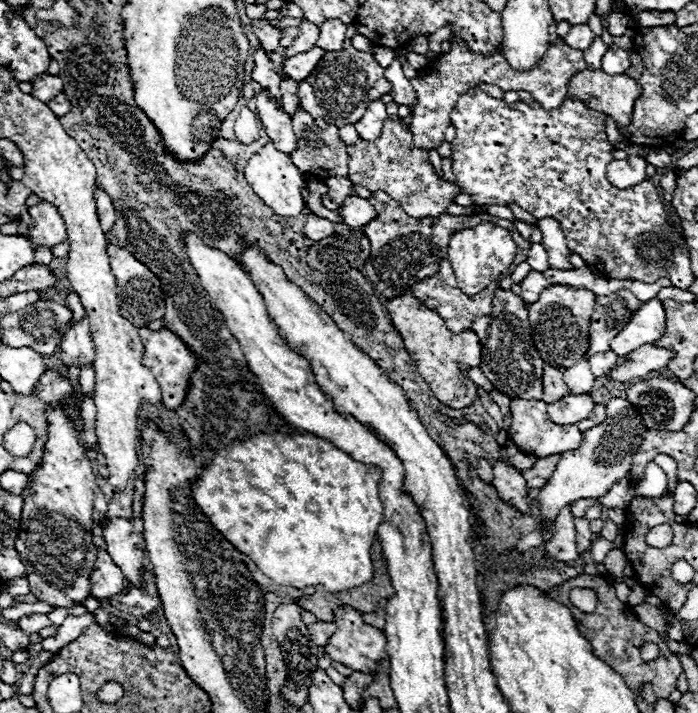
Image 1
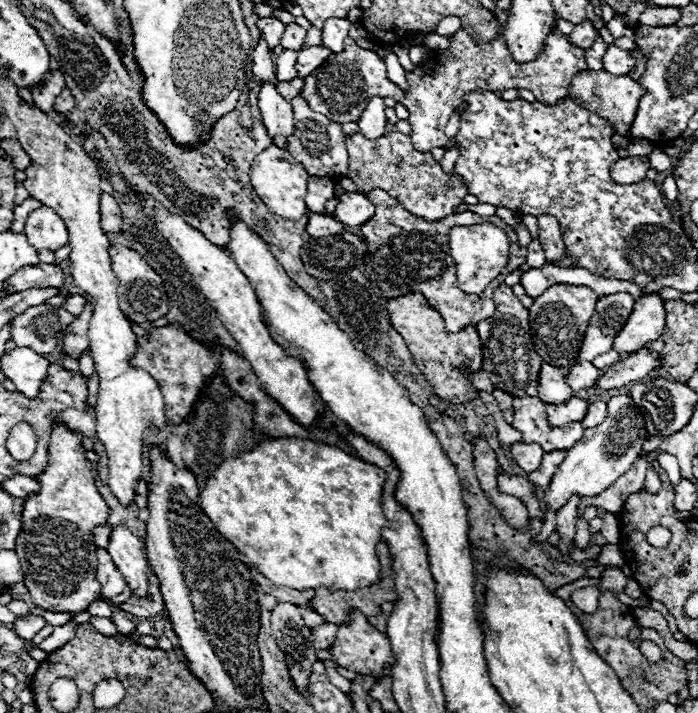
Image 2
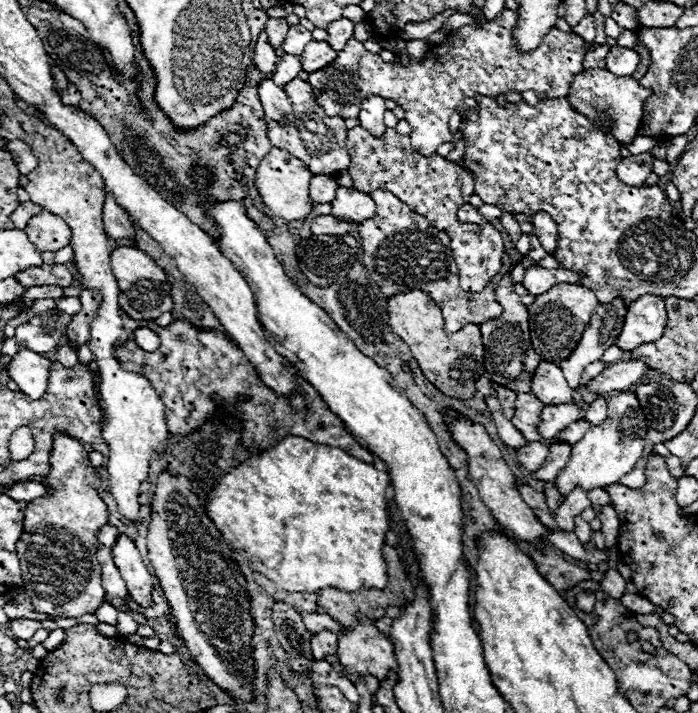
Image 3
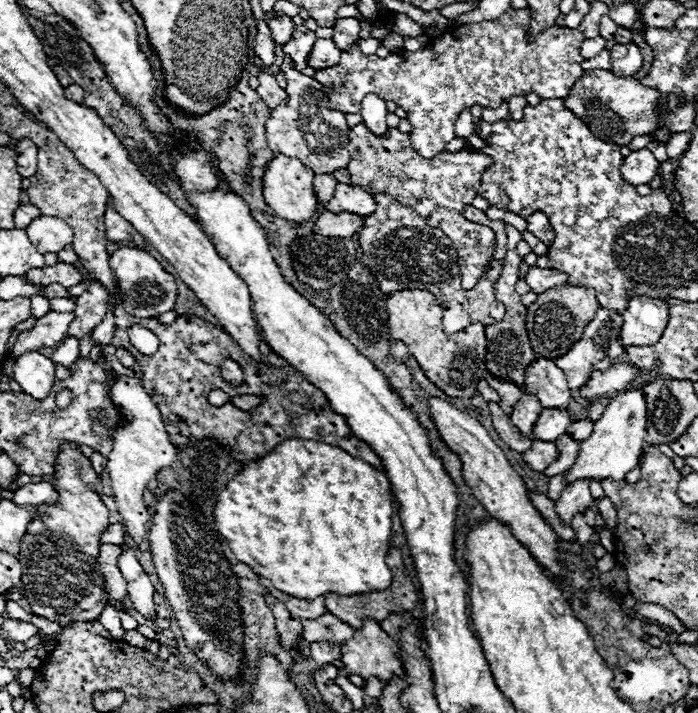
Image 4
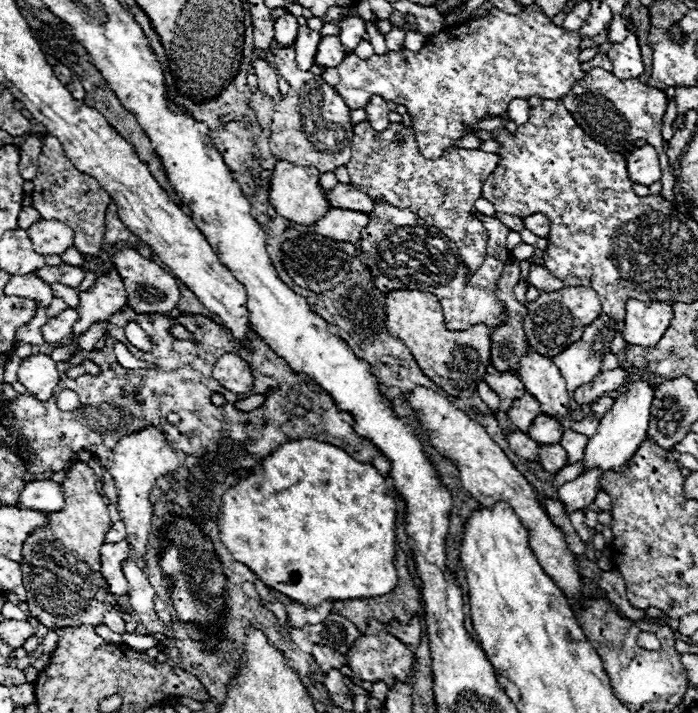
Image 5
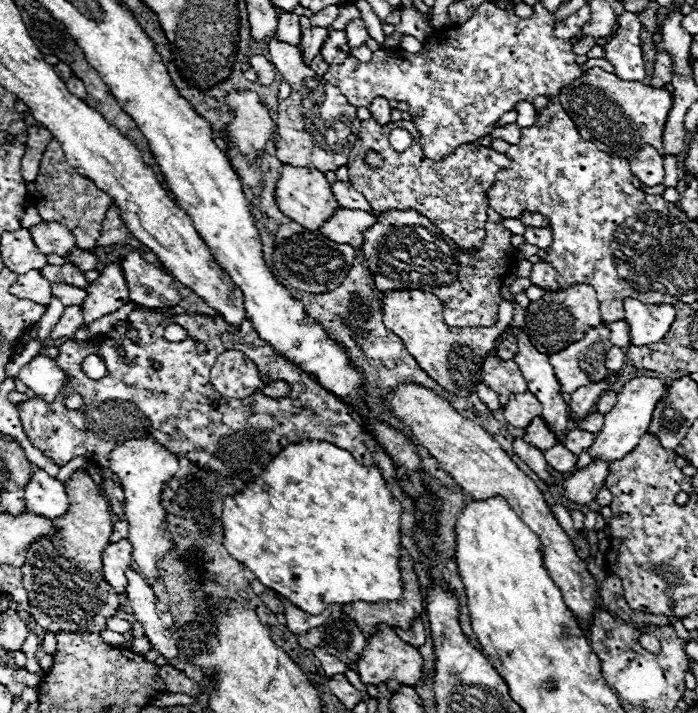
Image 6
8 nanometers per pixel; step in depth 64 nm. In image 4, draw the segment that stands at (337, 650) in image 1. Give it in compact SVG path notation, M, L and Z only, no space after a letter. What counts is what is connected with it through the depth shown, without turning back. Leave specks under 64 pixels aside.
M364 618L364 626L360 630L356 630L354 638L344 642L342 662L348 670L348 674L358 674L362 678L376 676L382 682L388 682L392 676L400 676L400 678L404 676L404 660L400 654L400 646L372 618Z

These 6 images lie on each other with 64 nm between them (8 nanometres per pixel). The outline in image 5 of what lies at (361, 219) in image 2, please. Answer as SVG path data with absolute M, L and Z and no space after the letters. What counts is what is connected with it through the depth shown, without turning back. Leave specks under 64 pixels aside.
M336 184L330 192L330 202L332 208L344 208L344 210L356 210L356 212L364 212L370 214L374 210L374 202L370 196L366 196L364 192L356 190L352 184Z

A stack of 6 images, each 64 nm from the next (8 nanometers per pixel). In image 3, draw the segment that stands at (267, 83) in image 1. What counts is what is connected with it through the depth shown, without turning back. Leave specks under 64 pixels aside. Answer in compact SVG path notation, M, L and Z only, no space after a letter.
M264 30L260 32L260 36L258 36L258 40L256 40L252 60L254 60L254 64L262 70L264 76L272 76L272 70L276 68L278 56L276 56L272 44L268 44L268 36L266 36Z

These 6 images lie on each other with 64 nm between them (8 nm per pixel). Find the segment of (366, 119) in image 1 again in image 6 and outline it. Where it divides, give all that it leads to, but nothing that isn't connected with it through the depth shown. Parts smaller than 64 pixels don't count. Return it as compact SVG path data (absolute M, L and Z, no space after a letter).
M374 98L374 102L370 104L370 114L372 114L372 118L376 118L380 124L388 124L390 122L390 112L392 112L392 108L390 108L390 104L388 104L388 100L386 98Z

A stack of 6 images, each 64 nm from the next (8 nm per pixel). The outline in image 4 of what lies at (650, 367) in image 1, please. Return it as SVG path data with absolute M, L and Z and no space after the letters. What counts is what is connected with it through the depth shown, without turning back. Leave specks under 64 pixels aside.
M614 364L604 372L598 370L592 374L588 384L584 384L584 388L580 388L580 396L586 400L594 400L594 398L600 398L602 394L622 392L636 378L636 372L638 372L638 368L630 366L630 364Z

